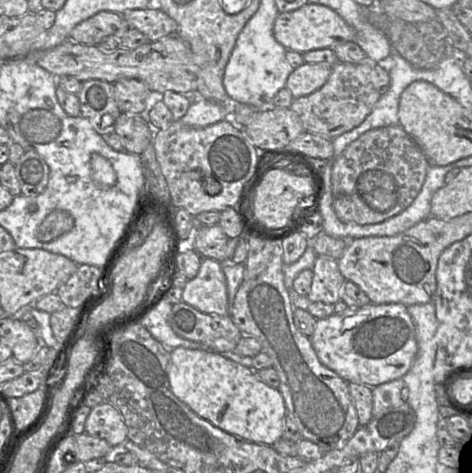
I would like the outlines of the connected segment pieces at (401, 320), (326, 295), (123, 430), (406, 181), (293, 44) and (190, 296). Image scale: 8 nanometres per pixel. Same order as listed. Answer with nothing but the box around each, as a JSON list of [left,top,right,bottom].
[[310,303,417,388],[307,256,346,305],[85,402,127,447],[331,125,430,225],[273,3,355,53],[182,258,229,316]]

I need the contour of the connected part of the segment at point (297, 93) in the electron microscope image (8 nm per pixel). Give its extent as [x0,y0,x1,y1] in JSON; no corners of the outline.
[286,63,333,98]

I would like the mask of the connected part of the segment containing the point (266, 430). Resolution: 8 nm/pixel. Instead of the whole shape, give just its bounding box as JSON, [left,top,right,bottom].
[168,347,287,446]

